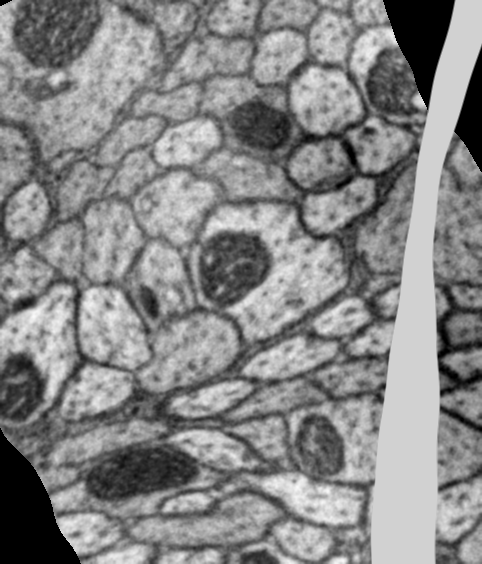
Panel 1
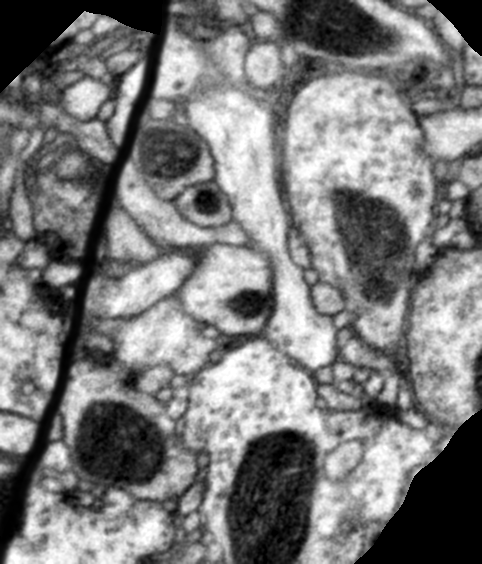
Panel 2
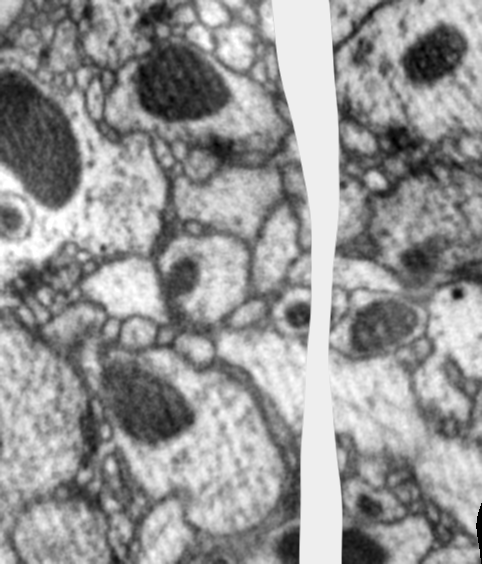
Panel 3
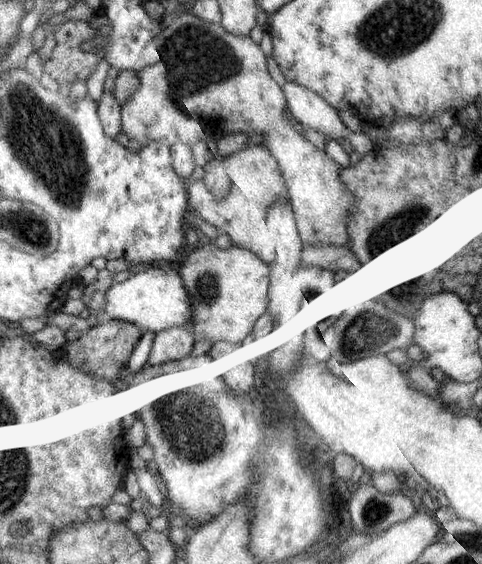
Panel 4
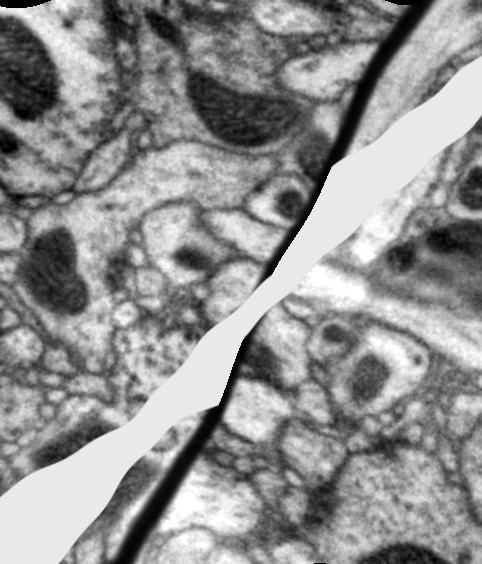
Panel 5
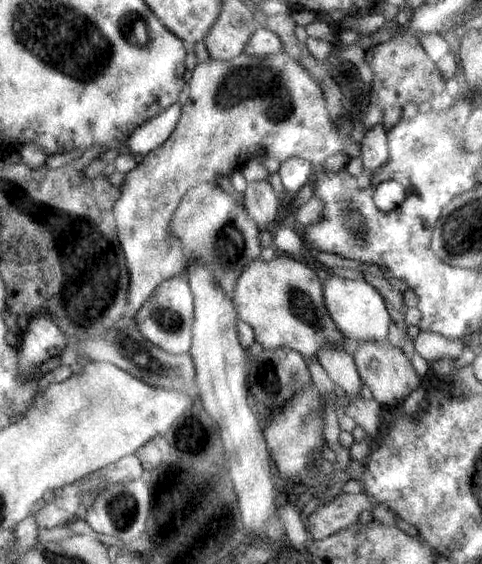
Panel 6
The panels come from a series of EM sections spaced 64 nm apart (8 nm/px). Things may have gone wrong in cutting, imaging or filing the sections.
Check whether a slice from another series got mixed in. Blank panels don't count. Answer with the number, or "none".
1

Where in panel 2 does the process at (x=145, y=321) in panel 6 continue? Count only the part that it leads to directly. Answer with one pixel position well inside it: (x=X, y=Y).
(x=206, y=205)

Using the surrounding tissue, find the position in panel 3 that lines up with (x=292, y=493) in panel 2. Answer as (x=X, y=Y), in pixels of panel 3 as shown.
(x=27, y=165)

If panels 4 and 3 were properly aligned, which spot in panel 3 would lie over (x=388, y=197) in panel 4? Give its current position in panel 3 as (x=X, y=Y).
(x=421, y=220)

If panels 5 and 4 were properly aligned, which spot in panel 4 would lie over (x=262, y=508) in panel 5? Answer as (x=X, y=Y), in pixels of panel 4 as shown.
(x=32, y=322)

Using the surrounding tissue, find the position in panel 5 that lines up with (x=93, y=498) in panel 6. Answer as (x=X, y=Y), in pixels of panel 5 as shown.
(x=477, y=158)

